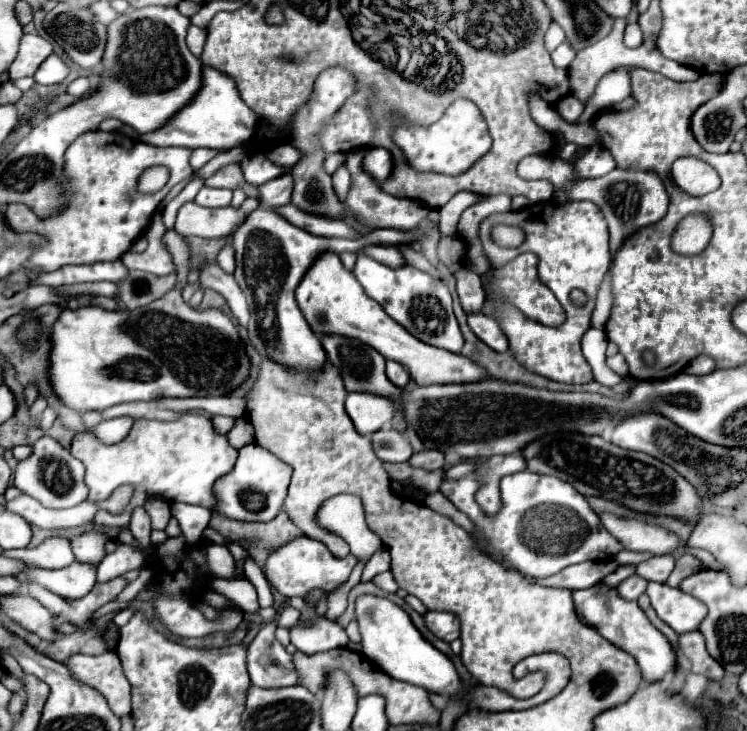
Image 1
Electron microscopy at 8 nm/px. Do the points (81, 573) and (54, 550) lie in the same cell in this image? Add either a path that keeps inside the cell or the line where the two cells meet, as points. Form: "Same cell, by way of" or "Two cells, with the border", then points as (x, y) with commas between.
Two cells, with the border (35, 566), (44, 569), (61, 569), (70, 566), (76, 559)

